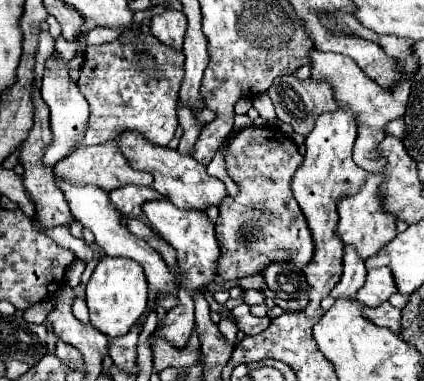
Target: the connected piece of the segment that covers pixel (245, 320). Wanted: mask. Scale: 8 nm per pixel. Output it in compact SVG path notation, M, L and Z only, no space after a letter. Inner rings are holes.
M239 304L231 310L231 314L237 318L237 328L243 330L247 336L255 336L255 334L261 334L267 326L269 326L269 318L257 318L249 312L249 306L247 304Z

